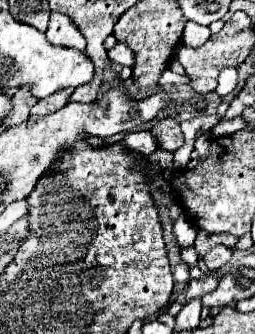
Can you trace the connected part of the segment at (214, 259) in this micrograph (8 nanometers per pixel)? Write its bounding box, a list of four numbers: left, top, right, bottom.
[203,246,231,272]

